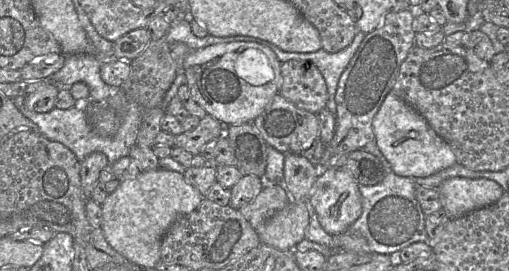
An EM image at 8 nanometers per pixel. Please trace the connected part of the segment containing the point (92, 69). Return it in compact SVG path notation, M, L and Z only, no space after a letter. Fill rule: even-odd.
M75 54L65 56L63 67L48 77L59 88L68 88L77 82L83 82L89 87L88 101L100 102L113 95L114 88L101 78L102 62L94 55Z

